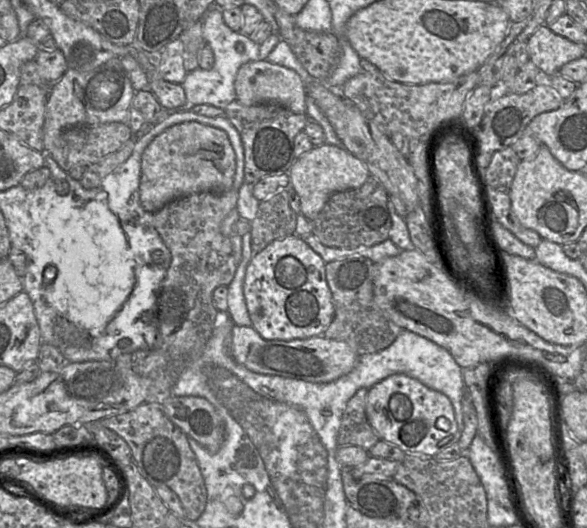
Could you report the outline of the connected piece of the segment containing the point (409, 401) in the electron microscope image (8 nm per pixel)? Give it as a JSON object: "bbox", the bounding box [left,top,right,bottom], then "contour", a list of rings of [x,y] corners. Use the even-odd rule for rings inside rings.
{"bbox":[366,374,458,458],"contour":[[[393,374],[368,389],[366,416],[378,437],[400,448],[406,454],[418,454],[433,458],[454,443],[458,430],[455,411],[450,399],[417,379],[404,374]],[[446,417],[450,422],[448,431],[436,427],[436,420]]]}

